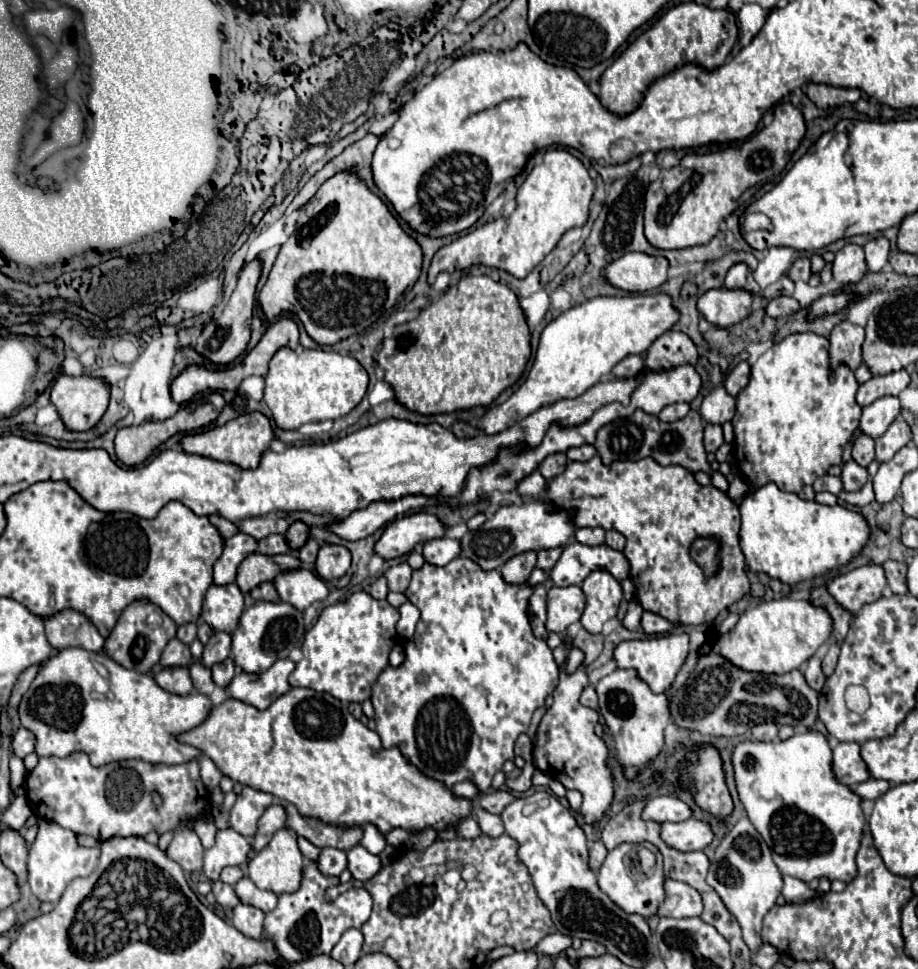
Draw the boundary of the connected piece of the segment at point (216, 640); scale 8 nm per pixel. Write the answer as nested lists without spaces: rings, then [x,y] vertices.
[[[214,633],[204,647],[204,653],[202,653],[204,665],[212,667],[214,663],[224,661],[230,655],[230,647],[232,647],[230,633]]]

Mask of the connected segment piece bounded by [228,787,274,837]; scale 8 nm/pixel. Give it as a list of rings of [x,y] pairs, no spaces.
[[[244,787],[242,793],[236,797],[234,807],[230,809],[230,827],[236,829],[244,837],[252,837],[256,833],[256,823],[260,815],[274,803],[274,797],[270,793]]]

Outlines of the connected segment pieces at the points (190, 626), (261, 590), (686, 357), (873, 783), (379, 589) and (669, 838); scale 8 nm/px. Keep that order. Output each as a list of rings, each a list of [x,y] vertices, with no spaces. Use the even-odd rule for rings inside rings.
[[[186,623],[186,625],[180,625],[178,627],[178,635],[176,635],[180,641],[184,643],[192,643],[196,639],[196,625],[194,623]]]
[[[266,581],[266,583],[260,583],[256,589],[250,591],[252,599],[256,601],[278,601],[278,593],[276,593],[276,587],[274,583]]]
[[[668,331],[658,337],[646,353],[646,371],[666,371],[678,365],[696,365],[698,351],[692,339],[680,331]]]
[[[868,779],[868,781],[860,783],[860,785],[856,785],[856,787],[854,787],[854,793],[860,795],[862,799],[876,799],[876,797],[880,797],[888,787],[890,787],[888,781],[886,781],[886,787],[884,787],[884,781],[880,781],[880,779]]]
[[[378,577],[372,585],[370,585],[370,595],[374,599],[386,599],[388,587],[386,587],[386,577]]]
[[[692,817],[688,821],[680,821],[680,823],[664,823],[662,837],[674,849],[702,851],[712,843],[714,831],[706,821]]]

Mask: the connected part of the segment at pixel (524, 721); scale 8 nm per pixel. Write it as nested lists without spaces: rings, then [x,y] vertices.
[[[456,557],[454,561],[450,561],[444,567],[424,563],[422,569],[414,571],[412,583],[404,595],[410,603],[414,603],[420,609],[420,621],[416,625],[414,637],[406,643],[406,659],[404,659],[402,667],[384,669],[384,673],[380,673],[378,683],[372,689],[372,705],[376,711],[376,715],[374,715],[376,733],[380,735],[384,747],[396,745],[400,749],[400,753],[408,759],[408,763],[412,763],[426,777],[440,781],[444,787],[452,788],[452,785],[456,785],[460,781],[472,781],[480,793],[486,793],[492,786],[494,775],[498,771],[502,771],[502,765],[508,759],[514,759],[514,743],[520,733],[528,731],[532,713],[544,705],[546,697],[552,695],[552,691],[558,685],[558,665],[552,657],[552,649],[546,645],[544,639],[534,637],[530,623],[528,623],[526,607],[528,607],[528,597],[532,595],[532,587],[530,585],[508,585],[500,577],[498,571],[484,571],[474,561],[468,561],[466,557]]]

